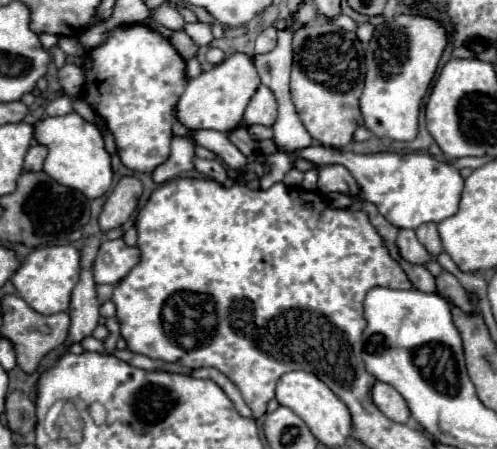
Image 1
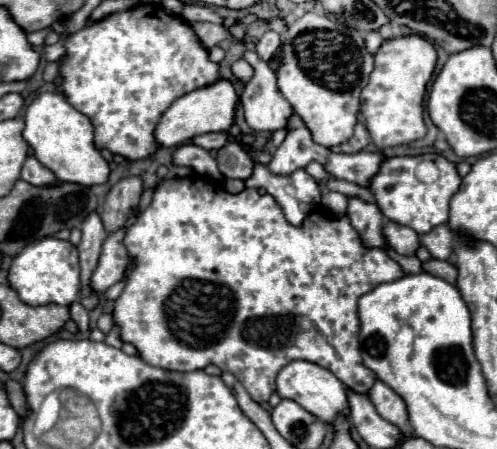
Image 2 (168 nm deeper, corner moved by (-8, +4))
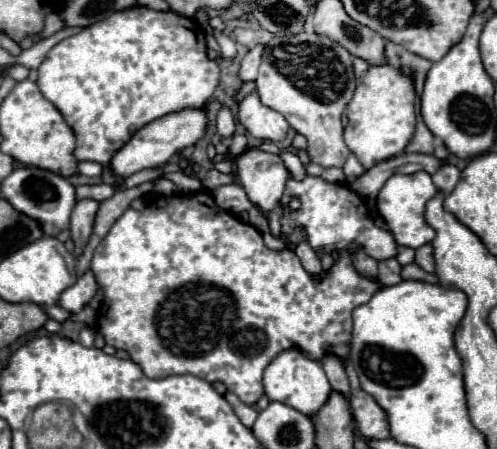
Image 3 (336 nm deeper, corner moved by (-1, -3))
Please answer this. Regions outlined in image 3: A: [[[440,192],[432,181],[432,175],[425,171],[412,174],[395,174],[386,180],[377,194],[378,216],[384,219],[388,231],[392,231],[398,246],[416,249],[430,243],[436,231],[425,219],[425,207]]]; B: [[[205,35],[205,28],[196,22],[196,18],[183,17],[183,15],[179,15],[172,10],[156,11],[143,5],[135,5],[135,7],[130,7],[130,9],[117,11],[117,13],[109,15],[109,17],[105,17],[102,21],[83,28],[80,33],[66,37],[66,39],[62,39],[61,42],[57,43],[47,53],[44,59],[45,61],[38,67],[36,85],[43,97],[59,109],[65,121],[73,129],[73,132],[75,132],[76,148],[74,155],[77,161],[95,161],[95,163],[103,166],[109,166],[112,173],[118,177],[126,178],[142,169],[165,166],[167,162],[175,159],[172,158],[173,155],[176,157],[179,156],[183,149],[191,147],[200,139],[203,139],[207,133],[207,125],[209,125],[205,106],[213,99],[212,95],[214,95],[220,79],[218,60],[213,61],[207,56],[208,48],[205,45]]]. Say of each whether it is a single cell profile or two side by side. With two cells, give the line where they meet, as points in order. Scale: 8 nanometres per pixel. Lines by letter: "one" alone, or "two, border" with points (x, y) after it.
A: one
B: two, border (204, 107), (188, 106), (151, 120), (143, 125), (124, 144), (110, 159), (108, 165)

